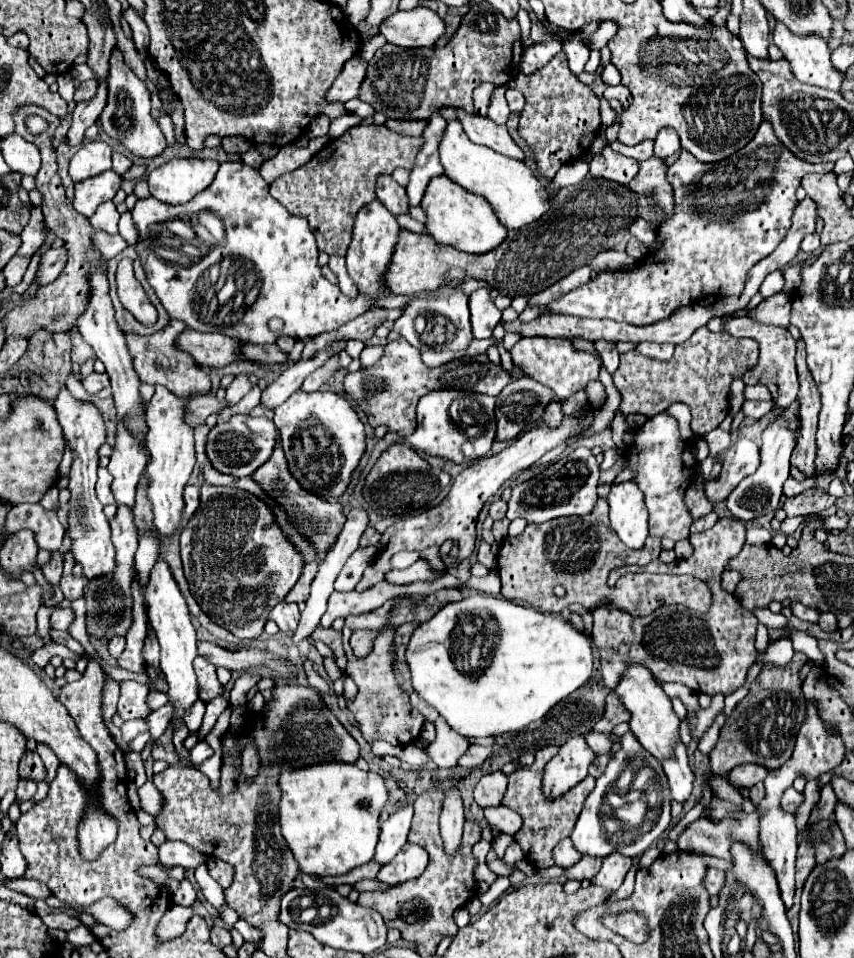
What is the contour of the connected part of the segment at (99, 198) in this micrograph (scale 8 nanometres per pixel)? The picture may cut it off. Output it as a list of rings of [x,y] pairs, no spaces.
[[[106,171],[100,177],[92,177],[78,183],[72,205],[80,215],[89,219],[98,209],[98,205],[110,201],[118,189],[120,189],[120,175],[116,175],[114,171]]]

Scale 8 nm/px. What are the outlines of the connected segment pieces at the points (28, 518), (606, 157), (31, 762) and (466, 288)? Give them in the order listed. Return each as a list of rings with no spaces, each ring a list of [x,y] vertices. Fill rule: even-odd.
[[[14,505],[6,515],[6,533],[20,529],[30,529],[40,549],[56,551],[64,539],[64,527],[58,521],[58,515],[40,505]]]
[[[608,145],[600,155],[594,155],[590,161],[590,175],[592,177],[604,177],[604,179],[616,181],[624,187],[636,177],[636,173],[638,173],[638,161],[618,155]]]
[[[24,753],[24,757],[20,759],[20,769],[18,769],[20,779],[28,779],[28,781],[44,781],[46,777],[46,767],[40,759],[38,753]]]
[[[467,279],[462,285],[460,285],[460,288],[468,296],[470,295],[470,293],[479,288],[488,289],[490,293],[494,291],[494,289],[492,289],[492,287],[490,287],[490,285],[487,284],[485,281],[475,279]]]

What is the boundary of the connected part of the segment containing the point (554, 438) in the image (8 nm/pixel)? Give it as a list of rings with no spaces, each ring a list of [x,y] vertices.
[[[586,407],[586,411],[578,417],[564,417],[562,425],[558,429],[548,429],[544,425],[538,425],[526,433],[522,433],[512,445],[508,445],[504,451],[500,451],[498,455],[492,457],[484,457],[472,463],[472,467],[464,469],[454,481],[452,481],[452,489],[448,493],[448,497],[434,509],[424,511],[420,515],[414,517],[404,517],[398,523],[394,523],[392,527],[388,527],[382,535],[382,549],[378,545],[378,555],[374,559],[374,563],[364,571],[364,577],[358,581],[356,589],[368,589],[378,581],[386,579],[386,573],[392,569],[390,567],[390,559],[394,553],[406,549],[406,551],[418,551],[420,559],[424,559],[432,571],[448,571],[448,565],[442,561],[440,557],[440,545],[446,539],[452,539],[454,545],[458,545],[458,561],[466,559],[472,551],[474,551],[474,543],[476,543],[476,519],[478,513],[484,505],[486,499],[490,499],[492,495],[496,495],[496,491],[520,469],[532,467],[546,451],[554,449],[556,445],[564,443],[568,437],[574,437],[578,433],[582,433],[590,421],[592,421],[592,407]]]

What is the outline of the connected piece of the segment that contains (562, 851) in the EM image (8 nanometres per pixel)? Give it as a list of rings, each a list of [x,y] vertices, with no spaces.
[[[566,837],[564,841],[560,841],[560,843],[556,845],[556,849],[554,849],[554,861],[556,861],[556,865],[560,865],[560,867],[570,867],[570,865],[578,863],[580,857],[582,857],[582,853],[578,853],[578,851],[574,849],[574,843],[570,841],[570,837]]]

